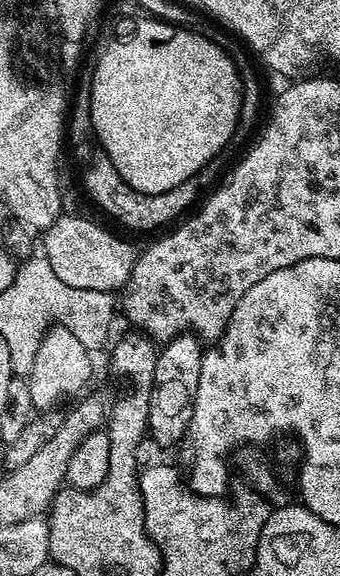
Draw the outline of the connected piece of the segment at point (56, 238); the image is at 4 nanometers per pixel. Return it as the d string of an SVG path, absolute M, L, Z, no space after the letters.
M61 216L44 230L40 246L44 249L44 257L52 264L52 272L64 280L64 284L72 284L72 288L84 288L92 292L118 292L126 286L136 259L133 250L122 238L117 238L110 230L89 222L85 216Z

